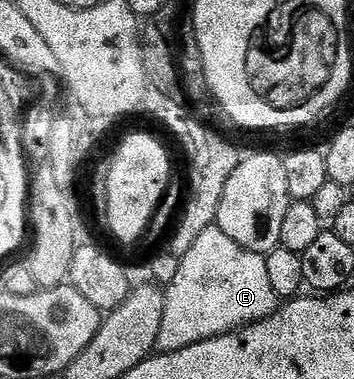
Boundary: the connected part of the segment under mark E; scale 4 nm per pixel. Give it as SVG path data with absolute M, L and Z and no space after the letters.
M214 224L210 228L206 228L206 232L202 232L202 236L198 236L198 240L194 240L190 252L179 255L180 263L178 264L178 272L174 275L174 280L164 290L164 311L162 312L162 328L158 328L158 340L156 341L156 350L161 354L169 354L170 352L178 352L182 348L190 348L192 344L205 342L211 338L217 338L223 334L230 334L233 330L243 330L245 326L252 325L253 322L261 322L263 318L269 318L273 312L278 309L278 299L274 288L270 288L270 279L266 272L266 257L263 254L254 254L234 244L234 240L230 240L230 236L226 236Z

